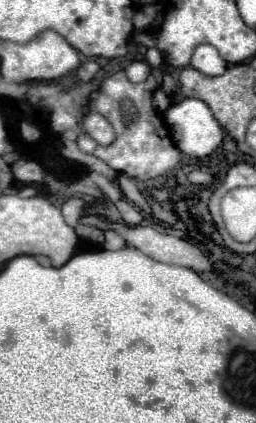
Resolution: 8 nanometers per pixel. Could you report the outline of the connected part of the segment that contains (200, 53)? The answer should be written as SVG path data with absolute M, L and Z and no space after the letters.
M201 44L195 48L191 66L207 76L221 76L227 70L227 62L219 56L217 48L213 48L211 44Z

